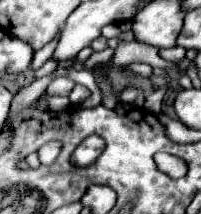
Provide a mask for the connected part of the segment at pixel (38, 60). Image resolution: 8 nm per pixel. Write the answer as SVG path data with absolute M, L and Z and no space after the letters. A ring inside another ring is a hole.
M57 38L51 42L51 44L47 44L45 48L41 48L39 52L35 52L35 56L33 56L33 62L31 62L31 68L33 70L37 70L37 68L41 68L49 58L51 58L51 54L53 54L53 50L55 50L55 46L57 46Z

